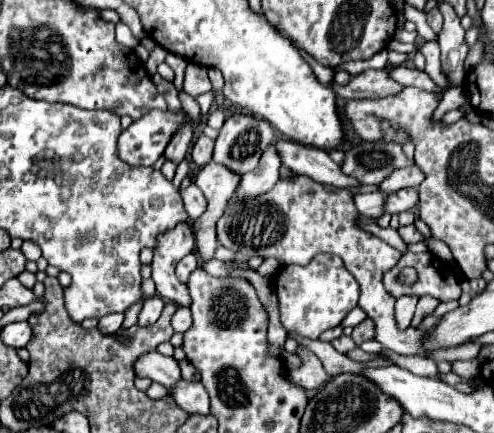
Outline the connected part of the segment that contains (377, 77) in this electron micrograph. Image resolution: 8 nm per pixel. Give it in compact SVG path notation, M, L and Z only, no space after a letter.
M364 70L356 74L350 84L332 84L336 94L346 100L380 100L402 92L402 84L390 78L388 70Z

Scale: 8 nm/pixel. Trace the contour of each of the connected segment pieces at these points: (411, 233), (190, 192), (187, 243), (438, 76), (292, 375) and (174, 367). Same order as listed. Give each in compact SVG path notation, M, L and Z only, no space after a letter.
M410 224L410 226L400 226L400 228L398 228L398 234L402 236L402 240L404 240L406 244L414 244L414 242L424 240L424 236L416 230L414 224Z
M190 184L186 190L180 192L182 194L182 200L184 200L184 206L186 206L186 212L192 220L198 220L198 216L202 216L202 212L206 210L206 198L204 194L200 192L198 186Z
M182 222L174 232L166 232L166 236L158 236L158 248L154 250L152 262L152 280L156 282L156 292L178 306L190 308L188 286L184 286L174 270L176 262L194 250L194 232L192 224Z
M424 42L420 52L426 56L426 72L430 74L430 78L436 82L438 88L446 90L450 86L450 80L440 68L440 46L438 46L438 42Z
M300 348L300 358L302 364L294 370L288 370L288 380L294 382L296 386L308 390L308 392L316 392L318 388L322 388L324 384L330 382L332 376L326 374L326 370L322 368L322 362L308 350L308 348Z
M156 350L138 358L138 362L136 362L136 376L150 378L150 380L162 384L168 392L172 392L172 386L178 380L182 380L178 362L174 358L162 356Z

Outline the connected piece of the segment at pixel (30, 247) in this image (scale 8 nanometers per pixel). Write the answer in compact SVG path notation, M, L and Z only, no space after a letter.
M32 240L24 241L24 246L22 246L22 254L24 254L28 260L32 260L32 262L36 262L36 260L42 256L40 247Z

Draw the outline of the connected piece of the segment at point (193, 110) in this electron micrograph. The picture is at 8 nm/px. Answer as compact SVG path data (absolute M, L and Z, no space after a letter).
M180 90L180 102L182 102L182 108L198 122L200 120L200 106L198 106L198 102L190 94L186 94L184 90Z

